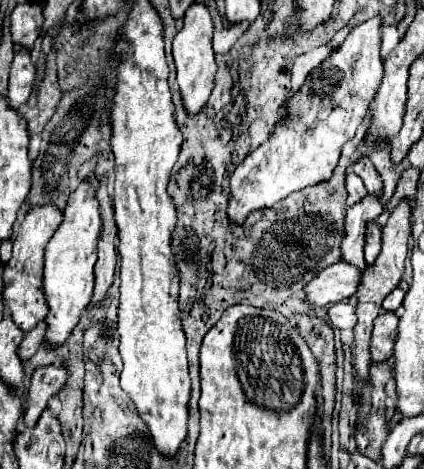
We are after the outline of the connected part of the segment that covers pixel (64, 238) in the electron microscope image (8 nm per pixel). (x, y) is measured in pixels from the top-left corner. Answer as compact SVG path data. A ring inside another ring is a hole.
M90 179L80 181L80 185L70 193L70 199L64 209L64 221L52 235L48 247L46 247L46 265L44 265L44 293L48 301L48 315L46 321L40 321L36 329L24 335L24 341L20 343L20 359L30 359L38 347L44 343L50 343L52 347L62 345L72 329L76 327L80 313L86 309L86 305L92 299L94 289L94 265L96 265L96 243L102 229L100 219L100 203L96 199L96 189ZM48 329L48 331L46 331Z

